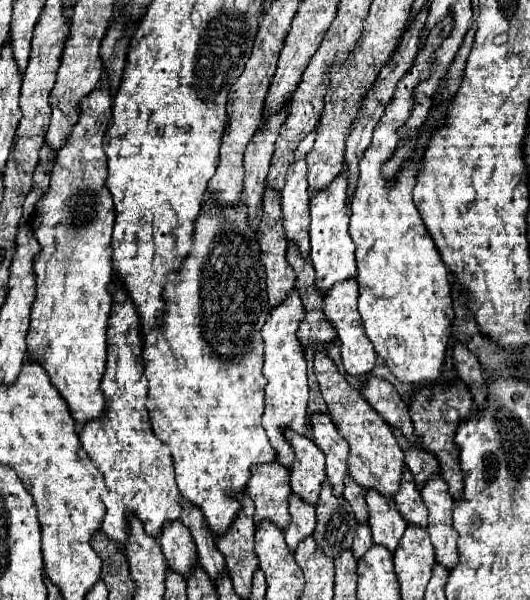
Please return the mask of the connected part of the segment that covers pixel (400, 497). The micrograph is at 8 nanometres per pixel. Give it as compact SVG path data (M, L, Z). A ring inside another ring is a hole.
M404 469L404 473L402 473L400 489L394 495L394 501L396 501L402 517L408 523L414 523L418 527L426 527L428 525L428 509L422 503L420 491L418 491L418 487L414 483L414 477L412 477L412 473L408 469Z

